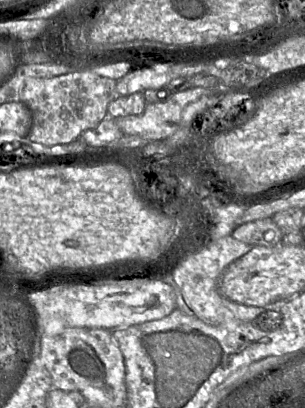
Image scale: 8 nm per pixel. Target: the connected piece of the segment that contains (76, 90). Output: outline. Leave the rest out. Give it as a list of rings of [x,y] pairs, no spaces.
[[[89,69],[51,78],[27,78],[22,103],[32,112],[33,124],[28,139],[44,145],[70,143],[84,131],[96,127],[107,117],[109,103],[116,97],[117,80],[98,75]]]

